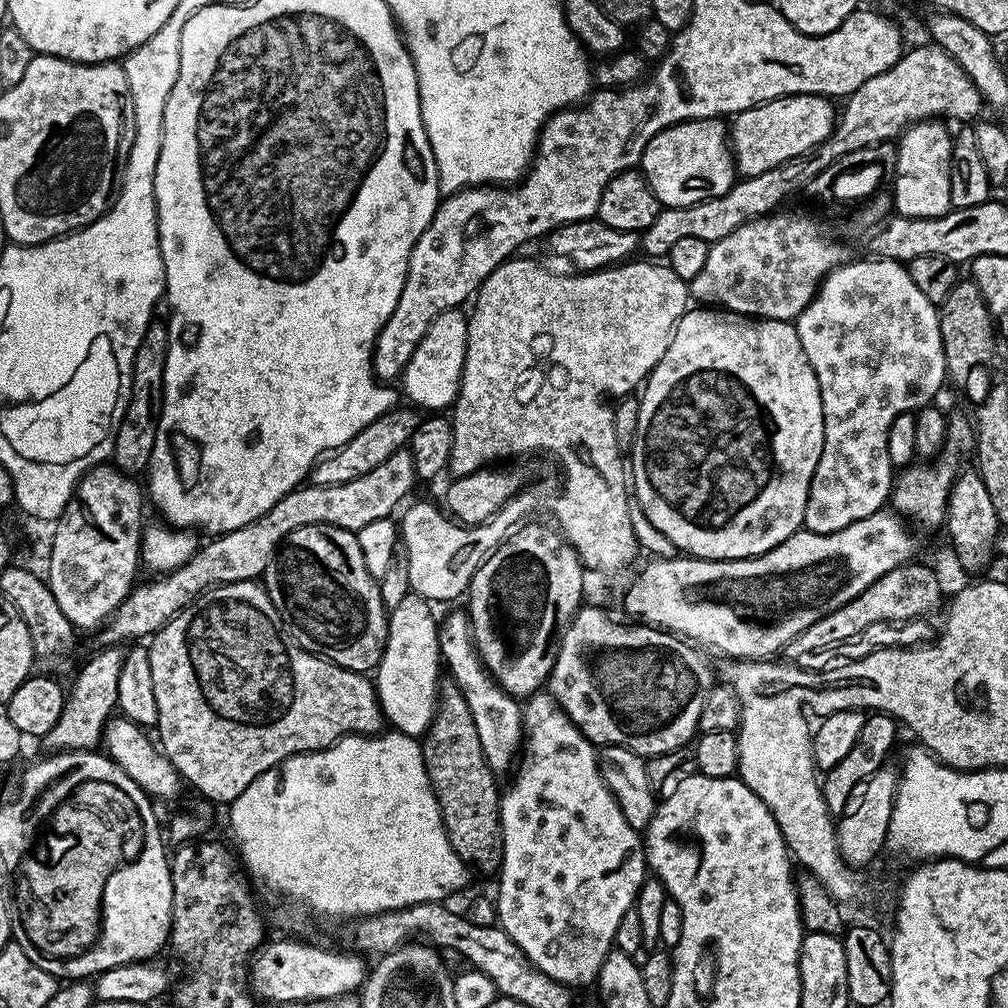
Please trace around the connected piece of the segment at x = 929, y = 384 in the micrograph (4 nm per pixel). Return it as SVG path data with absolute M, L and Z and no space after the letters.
M871 258L872 260L856 260L842 264L835 268L834 271L825 276L820 288L816 291L816 297L810 301L806 306L806 310L802 310L802 314L796 317L794 323L796 326L796 333L802 342L802 350L806 350L806 358L810 362L810 366L814 370L814 374L818 378L818 390L822 394L822 414L824 415L824 441L822 442L822 454L818 458L818 466L814 470L814 478L810 482L810 490L806 498L806 510L804 511L803 527L810 532L817 532L818 534L830 534L842 530L846 526L850 526L854 522L858 522L862 518L870 518L870 514L881 511L889 503L892 495L892 487L894 481L894 469L890 462L890 450L886 450L886 438L890 434L890 426L894 422L894 418L898 414L906 414L907 412L915 413L917 410L924 407L925 404L933 403L934 398L940 392L940 387L946 384L946 361L944 359L944 347L942 346L942 334L940 333L940 314L937 305L930 302L930 298L926 298L926 294L922 294L922 290L918 290L918 286L914 286L914 278L910 278L907 267L899 260L886 260L883 258Z

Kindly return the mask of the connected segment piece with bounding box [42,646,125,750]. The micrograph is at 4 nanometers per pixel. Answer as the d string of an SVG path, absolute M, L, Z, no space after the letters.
M104 646L80 668L72 688L67 689L64 709L50 730L42 738L48 750L92 750L104 739L104 727L117 711L118 674L122 674L125 649L120 646Z

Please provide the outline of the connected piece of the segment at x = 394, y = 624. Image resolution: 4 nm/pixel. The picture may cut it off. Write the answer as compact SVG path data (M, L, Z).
M409 594L402 598L388 614L388 637L380 665L374 670L376 693L380 699L380 708L384 719L395 731L404 732L407 736L423 737L427 732L432 716L436 712L438 685L442 680L442 657L438 642L438 616L432 613L433 605L424 597Z

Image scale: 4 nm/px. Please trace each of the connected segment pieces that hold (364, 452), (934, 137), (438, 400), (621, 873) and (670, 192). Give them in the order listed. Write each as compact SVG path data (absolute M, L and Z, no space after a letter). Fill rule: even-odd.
M397 406L391 412L382 414L374 422L370 422L366 430L354 434L354 438L350 438L348 444L343 444L335 452L317 460L315 468L310 473L311 483L338 486L346 482L354 482L354 478L362 474L370 474L370 470L381 466L382 462L386 462L396 451L403 449L411 441L418 423L418 416L415 416L417 413L411 407L408 408Z
M935 119L922 120L905 128L895 145L897 166L890 181L890 200L895 211L910 218L938 218L952 208L950 202L950 162L953 133Z
M451 308L438 314L438 318L432 320L430 330L426 330L422 342L418 342L410 362L406 362L402 377L404 392L417 409L448 410L456 403L468 341L468 316L462 313L460 308Z
M547 691L527 697L523 705L523 754L516 781L503 789L500 798L504 860L498 873L500 896L495 897L498 924L542 974L579 990L599 981L600 968L614 951L622 914L635 905L638 890L644 885L644 842L641 833L626 822L602 778L597 745L577 730Z
M720 118L687 120L654 134L639 167L656 199L666 208L690 206L726 194L738 179L730 147L730 132Z

